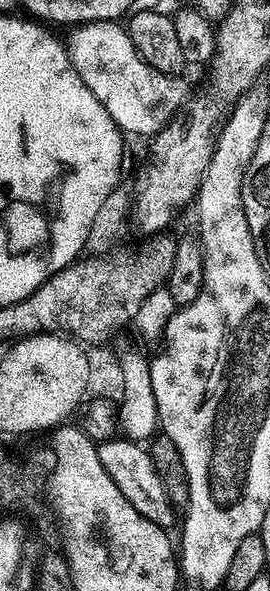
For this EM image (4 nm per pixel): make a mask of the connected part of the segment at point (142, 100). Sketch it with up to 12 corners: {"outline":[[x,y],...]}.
{"outline":[[115,21],[72,26],[71,68],[128,136],[188,98]]}

